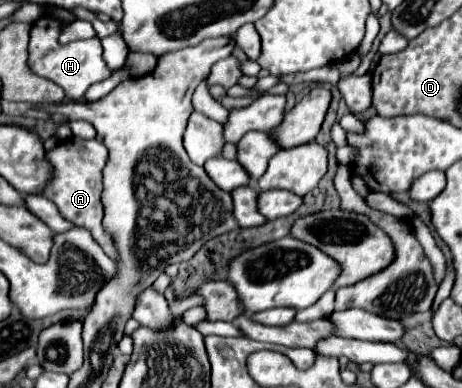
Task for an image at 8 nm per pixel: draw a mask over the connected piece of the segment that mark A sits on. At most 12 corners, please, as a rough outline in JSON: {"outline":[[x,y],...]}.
{"outline":[[71,137],[47,151],[43,195],[119,259],[103,229],[99,139]]}

